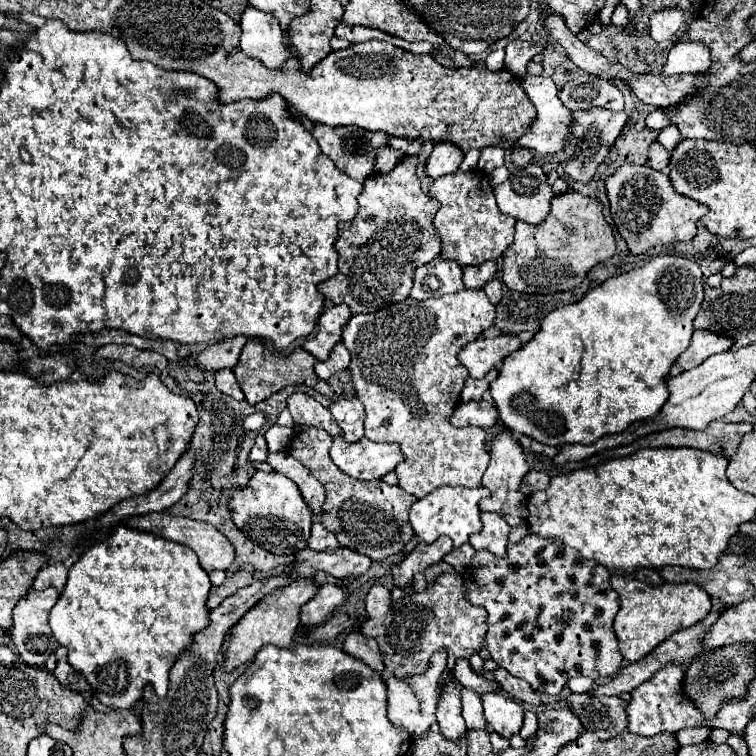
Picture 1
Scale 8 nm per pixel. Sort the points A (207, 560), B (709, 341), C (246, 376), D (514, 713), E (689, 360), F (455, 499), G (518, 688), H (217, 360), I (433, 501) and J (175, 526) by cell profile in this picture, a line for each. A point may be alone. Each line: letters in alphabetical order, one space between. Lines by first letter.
A J
B E
C
D
F I
G
H

